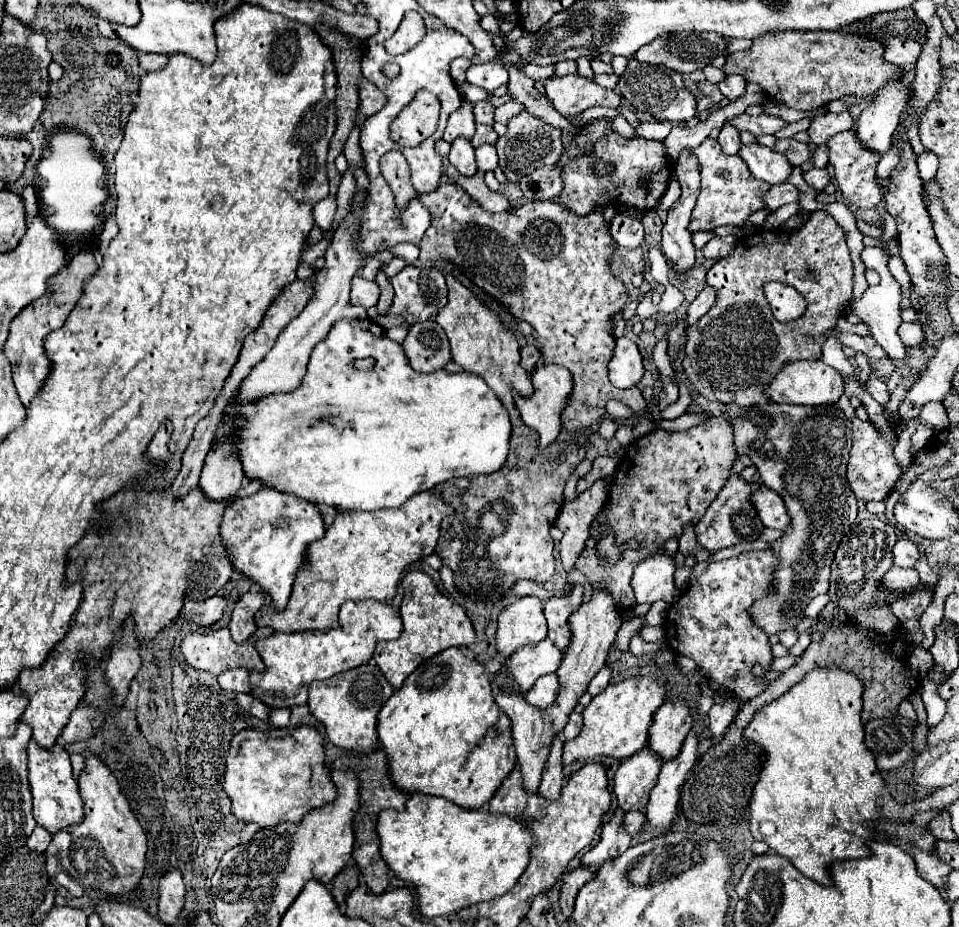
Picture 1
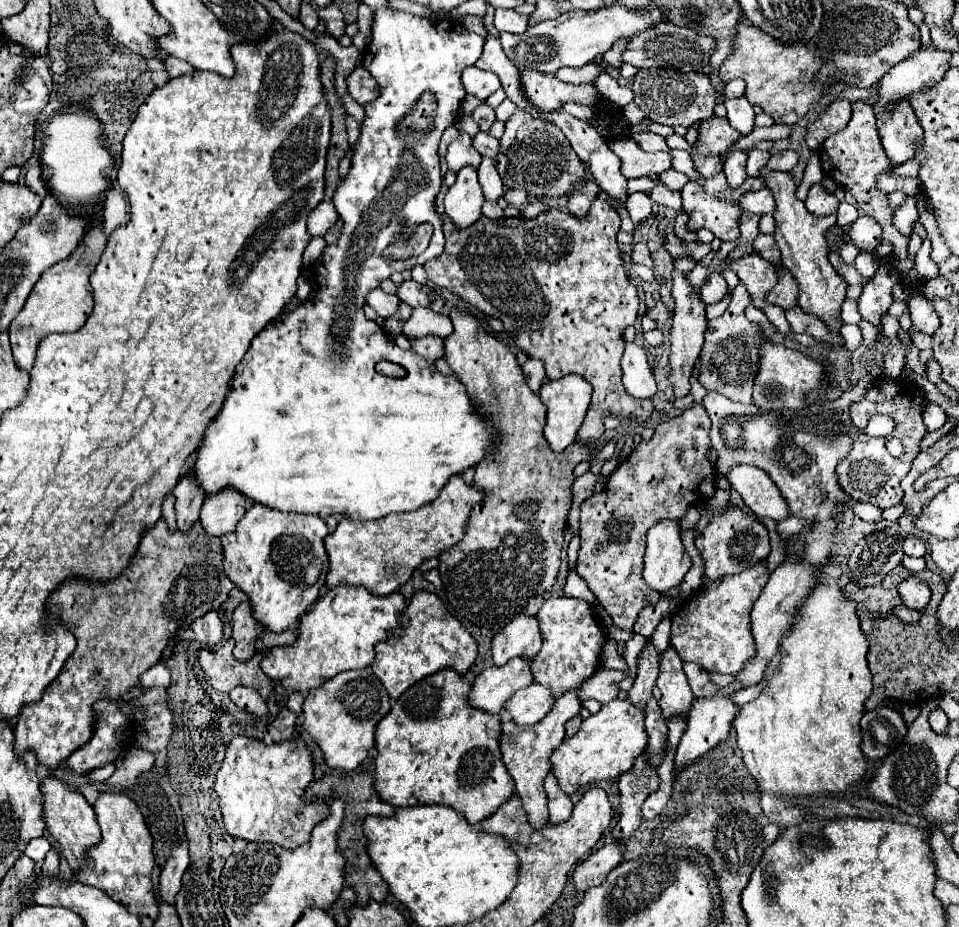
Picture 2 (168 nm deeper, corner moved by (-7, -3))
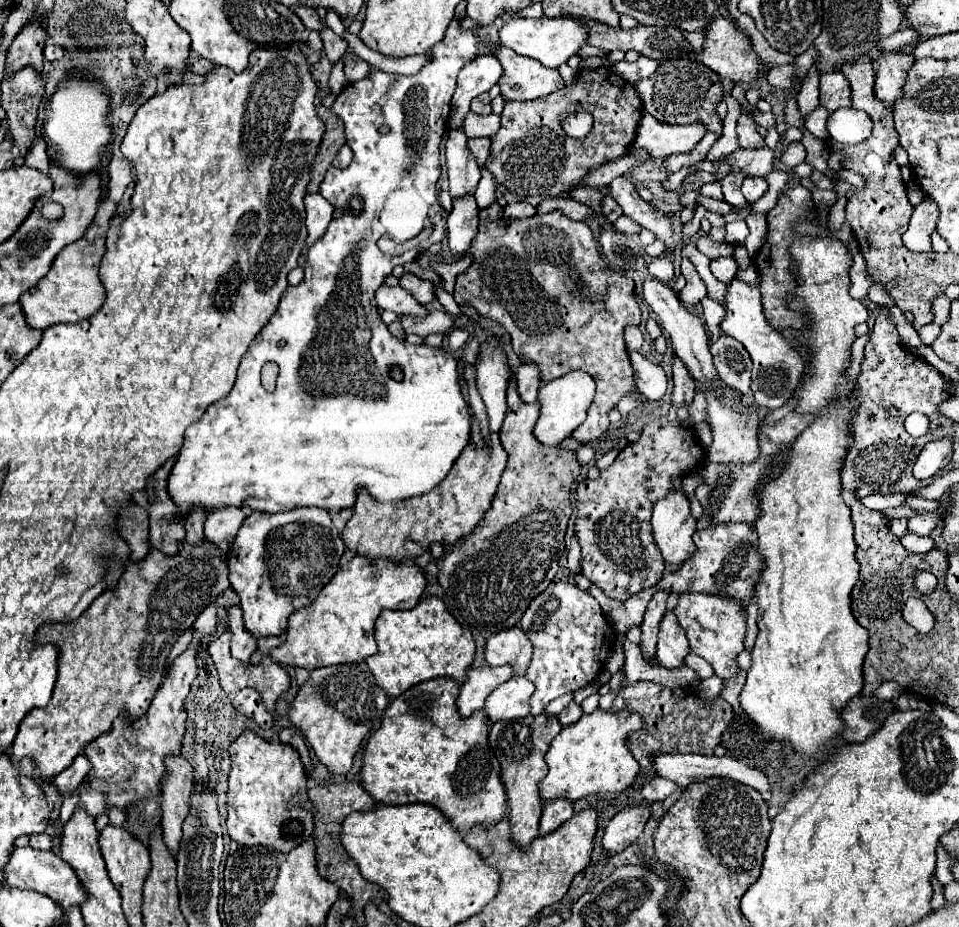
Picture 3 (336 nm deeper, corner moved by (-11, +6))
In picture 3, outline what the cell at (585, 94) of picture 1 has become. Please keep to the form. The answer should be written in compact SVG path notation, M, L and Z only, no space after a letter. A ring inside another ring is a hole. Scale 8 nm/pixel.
M499 45L495 47L495 57L503 65L503 77L499 81L499 87L501 95L507 101L539 99L559 91L565 85L557 69L547 69L529 57L513 53L511 49Z

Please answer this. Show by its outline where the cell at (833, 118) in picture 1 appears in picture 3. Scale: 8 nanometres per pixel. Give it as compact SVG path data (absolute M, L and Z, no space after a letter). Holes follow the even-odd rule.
M841 71L833 73L823 73L821 75L821 85L819 85L819 101L821 105L833 113L843 107L851 107L851 89L849 81Z

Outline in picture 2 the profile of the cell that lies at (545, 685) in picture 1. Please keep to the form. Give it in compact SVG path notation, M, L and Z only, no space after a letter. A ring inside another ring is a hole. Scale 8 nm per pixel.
M537 684L517 690L513 698L509 698L509 702L505 702L503 706L503 710L511 716L511 720L517 722L517 726L537 724L541 718L549 714L551 708L553 708L551 690L547 686Z

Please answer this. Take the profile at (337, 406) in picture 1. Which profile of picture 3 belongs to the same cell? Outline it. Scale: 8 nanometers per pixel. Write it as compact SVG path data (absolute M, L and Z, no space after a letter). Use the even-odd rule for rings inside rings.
M453 19L449 23L449 27L447 27L445 39L425 53L429 57L429 63L417 75L405 77L405 75L393 75L393 73L385 73L385 71L373 69L371 75L365 77L363 81L355 81L355 83L345 85L345 89L341 91L341 95L335 99L331 111L345 123L345 137L347 137L347 145L353 151L353 161L351 161L351 165L347 169L329 167L327 175L325 175L325 181L321 183L319 193L329 203L337 205L337 209L345 209L351 203L351 199L357 197L357 199L363 201L361 213L353 215L353 213L345 211L343 217L333 219L329 223L325 235L319 241L315 241L313 247L309 249L309 257L307 257L307 263L303 267L305 269L305 281L301 285L297 285L297 287L287 287L285 289L285 293L281 295L281 301L279 301L279 307L277 307L275 315L259 331L259 335L251 341L247 353L241 359L241 365L239 365L239 371L237 371L237 379L235 379L235 385L233 385L231 393L225 399L213 403L205 411L205 415L201 417L201 421L193 423L185 431L183 447L181 447L181 451L177 455L177 463L175 463L173 473L169 477L169 495L175 497L175 505L179 505L179 513L181 515L185 515L191 507L197 507L197 505L205 507L205 511L217 509L217 507L227 507L227 505L237 505L237 507L247 505L247 507L251 507L255 511L267 511L267 513L291 511L291 509L297 509L297 507L311 507L311 505L327 509L327 511L331 511L331 509L339 511L339 509L347 509L347 507L355 505L355 497L357 497L359 487L367 489L371 493L371 497L377 499L377 501L381 501L381 503L397 503L397 501L403 501L403 499L409 499L409 497L417 497L417 495L423 495L423 493L429 493L433 487L437 487L447 477L447 473L453 467L455 459L467 447L469 437L471 437L471 431L469 431L471 415L469 415L469 405L467 405L467 401L463 397L463 391L461 391L459 373L457 373L457 359L453 355L449 355L443 347L441 349L433 349L433 347L427 347L423 343L421 345L411 345L405 339L393 337L389 333L387 325L379 317L377 303L373 301L373 295L379 289L379 285L385 281L385 277L391 273L391 269L395 267L395 263L407 263L407 261L415 261L417 259L417 253L405 253L403 257L387 257L387 255L383 255L379 251L379 247L377 247L377 241L381 237L393 239L397 235L403 235L401 241L407 241L409 239L407 231L411 231L411 237L417 237L425 229L425 219L427 219L427 227L433 227L433 235L427 239L427 247L445 239L443 207L437 201L437 193L435 193L435 185L437 185L439 175L441 175L439 145L441 145L443 133L447 131L447 121L449 121L449 113L451 113L451 97L455 93L457 73L461 71L461 67L469 59L477 57L479 45L481 45L481 39L477 35L477 29L463 29L461 23L457 19ZM381 127L389 127L389 131L381 133L379 131ZM279 341L283 341L285 345L279 347ZM267 361L275 361L279 365L277 389L273 393L267 393L265 387L259 381L261 367ZM391 365L403 367L403 373L405 373L403 381L393 381L387 375L387 369Z

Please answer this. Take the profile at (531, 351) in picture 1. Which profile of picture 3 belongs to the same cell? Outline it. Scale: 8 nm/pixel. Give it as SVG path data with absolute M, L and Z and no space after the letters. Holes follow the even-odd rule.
M523 363L523 365L517 369L515 377L517 377L519 395L521 395L527 403L537 401L537 393L539 393L539 385L541 385L541 373L539 373L537 363Z

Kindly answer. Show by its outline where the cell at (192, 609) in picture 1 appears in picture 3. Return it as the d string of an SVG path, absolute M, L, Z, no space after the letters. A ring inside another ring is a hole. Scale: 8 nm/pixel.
M209 605L193 623L193 639L185 653L182 653L179 659L175 659L173 665L169 667L167 679L163 679L163 685L159 693L153 697L149 711L143 717L129 721L129 725L125 717L119 715L113 721L111 731L103 733L95 741L91 741L89 747L85 747L85 755L89 757L93 769L87 775L91 781L89 787L81 789L79 805L85 807L93 817L97 817L99 813L107 813L105 809L107 801L111 805L125 809L133 801L143 799L145 795L157 795L161 791L161 781L169 773L165 767L165 757L181 755L181 741L187 719L185 697L197 677L196 656L199 643L203 637L213 635L215 629L217 629L217 607Z

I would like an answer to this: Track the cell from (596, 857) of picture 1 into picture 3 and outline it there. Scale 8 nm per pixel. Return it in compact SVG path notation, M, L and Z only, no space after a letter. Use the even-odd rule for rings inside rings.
M637 681L627 687L623 687L611 709L629 709L643 717L645 725L641 731L633 733L629 737L629 747L633 749L633 755L637 757L641 771L633 783L633 789L641 789L641 785L647 785L655 773L653 759L661 753L699 753L699 755L713 755L715 747L721 743L721 735L731 723L733 709L731 705L721 699L713 707L705 707L697 693L693 689L667 689L663 685L657 685L653 681Z

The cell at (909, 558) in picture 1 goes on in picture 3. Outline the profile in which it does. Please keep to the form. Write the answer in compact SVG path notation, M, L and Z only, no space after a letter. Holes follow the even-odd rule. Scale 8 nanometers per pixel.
M919 513L919 515L909 519L909 531L913 535L919 535L919 537L929 537L939 519L941 517L935 513Z

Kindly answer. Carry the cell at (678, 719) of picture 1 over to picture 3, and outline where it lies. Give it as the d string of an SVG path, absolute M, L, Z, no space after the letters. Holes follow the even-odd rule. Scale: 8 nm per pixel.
M665 613L661 621L661 633L657 641L657 661L665 669L679 669L685 665L685 657L689 655L689 645L685 631L679 627L673 613Z

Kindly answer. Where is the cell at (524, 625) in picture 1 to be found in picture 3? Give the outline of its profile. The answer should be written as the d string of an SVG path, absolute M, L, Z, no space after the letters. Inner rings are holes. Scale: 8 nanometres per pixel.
M509 627L493 633L485 645L485 659L491 667L513 665L515 675L523 675L533 657L533 645L521 627Z

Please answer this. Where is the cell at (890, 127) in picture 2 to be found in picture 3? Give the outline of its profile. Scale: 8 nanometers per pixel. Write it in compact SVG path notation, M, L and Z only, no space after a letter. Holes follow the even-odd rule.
M881 53L877 59L877 79L875 79L875 95L887 105L895 107L897 101L903 99L903 85L907 81L907 73L913 67L913 55L911 53Z

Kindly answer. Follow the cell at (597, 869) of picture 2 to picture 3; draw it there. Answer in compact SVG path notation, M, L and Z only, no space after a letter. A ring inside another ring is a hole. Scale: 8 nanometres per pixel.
M627 807L621 813L617 813L603 835L601 847L605 855L617 855L623 849L627 849L641 833L651 817L651 811L647 807Z

